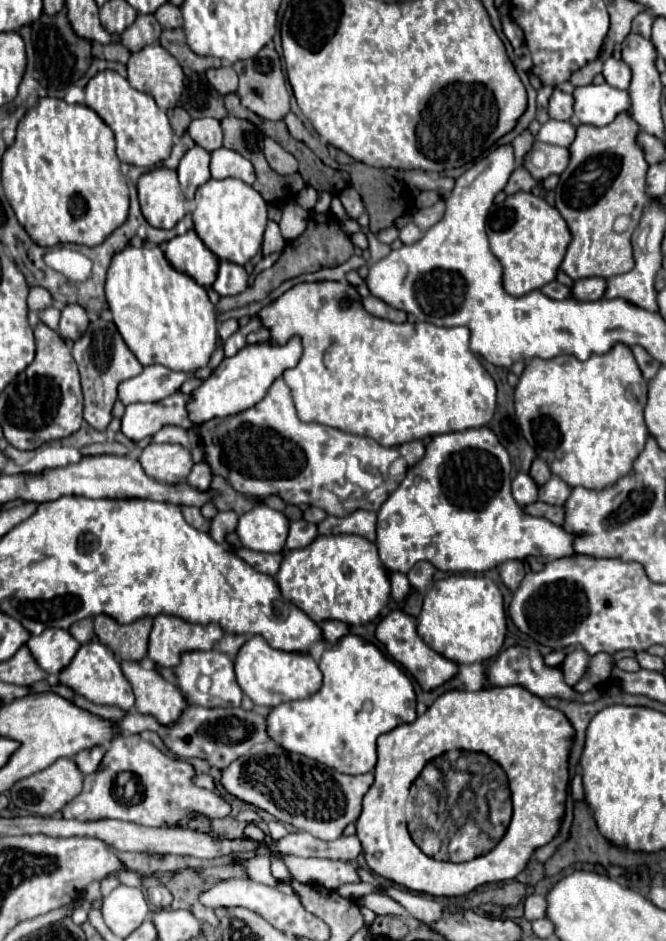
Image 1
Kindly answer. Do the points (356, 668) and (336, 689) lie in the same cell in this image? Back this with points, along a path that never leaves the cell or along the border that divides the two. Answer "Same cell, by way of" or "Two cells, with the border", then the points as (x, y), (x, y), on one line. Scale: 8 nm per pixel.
Same cell, by way of (351, 684)

